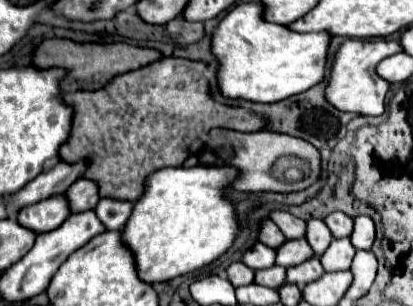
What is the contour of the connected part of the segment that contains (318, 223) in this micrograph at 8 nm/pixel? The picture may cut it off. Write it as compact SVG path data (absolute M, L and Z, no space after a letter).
M316 218L306 222L306 236L304 238L310 242L310 248L314 248L316 256L320 256L328 248L328 244L332 242L328 226L322 220L316 220Z

